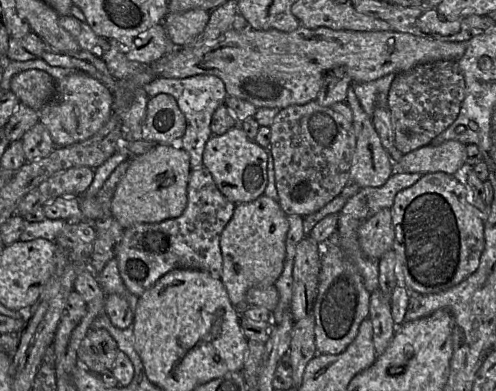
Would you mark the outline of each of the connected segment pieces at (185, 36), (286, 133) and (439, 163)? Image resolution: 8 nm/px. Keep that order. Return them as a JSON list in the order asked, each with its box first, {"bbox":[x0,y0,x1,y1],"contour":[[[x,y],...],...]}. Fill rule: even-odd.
[{"bbox":[163,9,210,47],"contour":[[[192,9],[181,13],[168,12],[163,20],[167,36],[176,47],[191,43],[207,26],[210,11]]]},{"bbox":[269,100,356,215],"contour":[[[313,100],[280,109],[269,128],[279,204],[287,215],[313,214],[341,194],[351,179],[356,151],[352,122]]]},{"bbox":[394,140,466,175],"contour":[[[448,140],[440,145],[427,145],[404,154],[394,163],[395,174],[444,172],[453,175],[466,161],[466,145]]]}]

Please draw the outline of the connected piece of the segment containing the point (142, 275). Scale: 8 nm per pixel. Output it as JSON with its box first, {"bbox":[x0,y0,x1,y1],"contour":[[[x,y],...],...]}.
{"bbox":[115,170,236,297],"contour":[[[192,170],[188,181],[187,207],[177,218],[158,223],[136,224],[125,229],[115,259],[126,288],[140,297],[159,278],[173,269],[193,269],[221,279],[220,235],[230,221],[236,204],[218,189],[209,170]]]}

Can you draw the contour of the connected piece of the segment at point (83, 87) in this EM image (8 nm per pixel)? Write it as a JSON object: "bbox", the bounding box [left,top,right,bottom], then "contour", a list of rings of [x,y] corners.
{"bbox":[39,71,113,147],"contour":[[[76,71],[56,81],[52,98],[39,112],[39,121],[47,128],[56,147],[71,146],[93,137],[113,113],[113,93],[101,81]]]}

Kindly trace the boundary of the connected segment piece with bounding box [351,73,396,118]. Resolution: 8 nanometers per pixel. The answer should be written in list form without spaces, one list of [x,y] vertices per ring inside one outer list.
[[[395,73],[370,82],[353,82],[351,85],[364,111],[372,118],[377,106],[388,107],[388,94]]]

